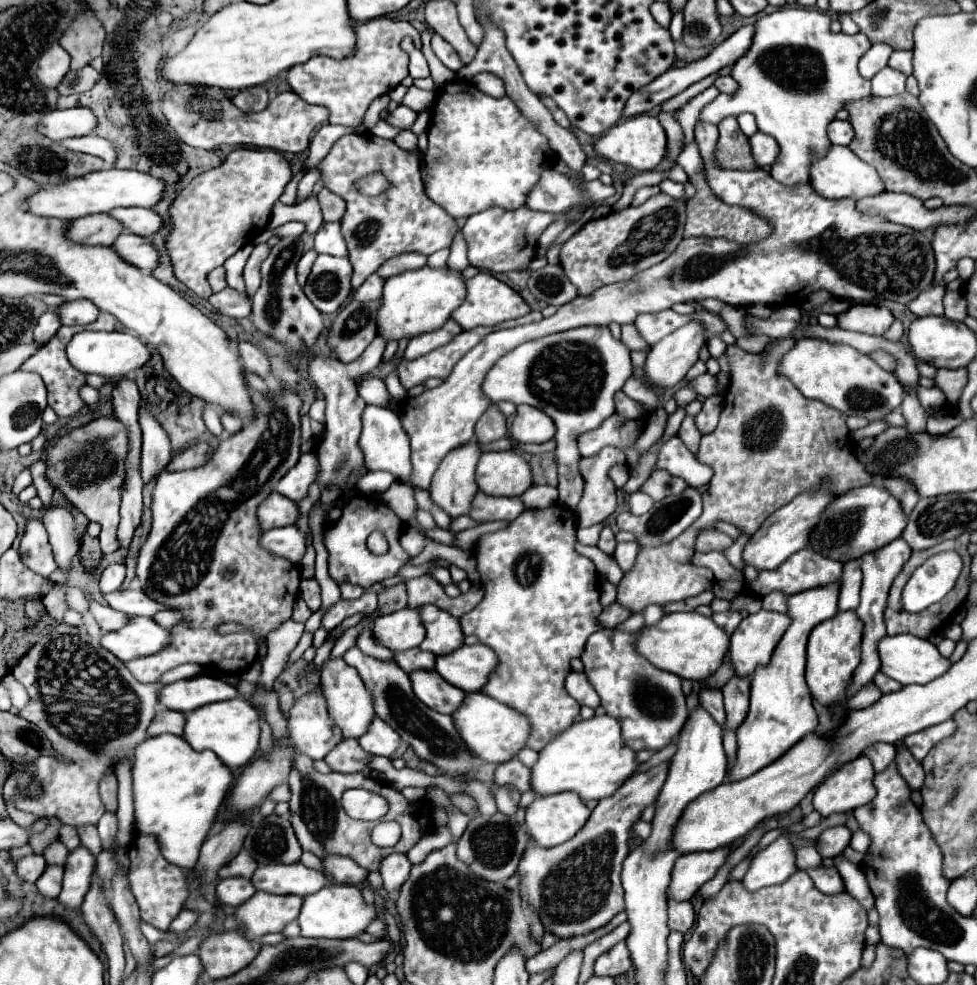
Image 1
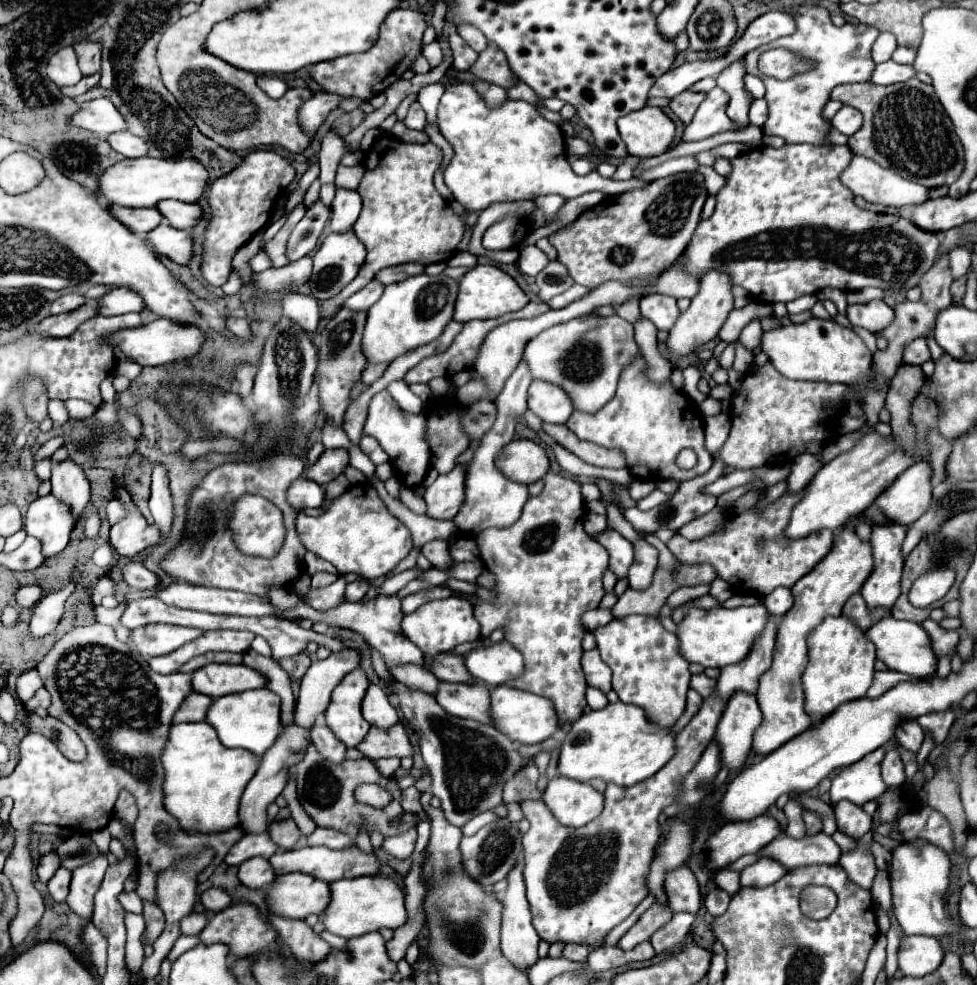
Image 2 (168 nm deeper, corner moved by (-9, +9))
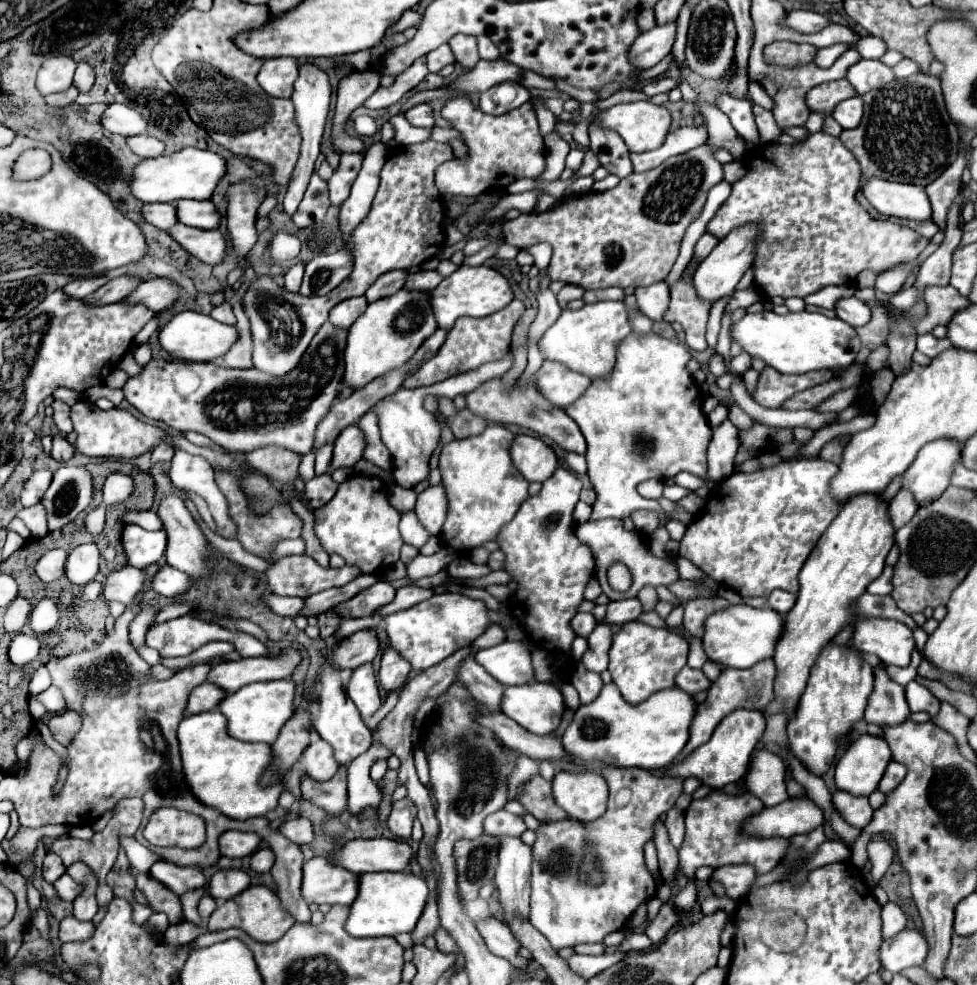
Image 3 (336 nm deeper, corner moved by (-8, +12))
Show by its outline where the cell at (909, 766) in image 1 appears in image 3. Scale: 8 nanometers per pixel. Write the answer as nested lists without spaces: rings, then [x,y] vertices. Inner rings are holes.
[[[884,665],[874,669],[874,693],[866,709],[866,721],[876,725],[898,725],[910,717],[908,703],[904,699],[904,687],[894,683]]]

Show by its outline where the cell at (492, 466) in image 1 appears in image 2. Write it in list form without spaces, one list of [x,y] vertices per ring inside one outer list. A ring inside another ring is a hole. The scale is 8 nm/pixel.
[[[511,440],[497,456],[497,468],[513,482],[533,484],[549,470],[545,450],[533,440]]]

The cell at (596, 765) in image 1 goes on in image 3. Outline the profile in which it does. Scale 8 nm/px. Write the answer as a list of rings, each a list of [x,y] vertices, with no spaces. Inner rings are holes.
[[[608,683],[592,703],[578,707],[562,737],[562,745],[572,757],[580,761],[598,759],[614,767],[662,769],[670,765],[686,747],[696,709],[698,705],[694,695],[682,691],[680,687],[658,691],[646,701],[632,705],[624,701],[620,689],[614,683]]]

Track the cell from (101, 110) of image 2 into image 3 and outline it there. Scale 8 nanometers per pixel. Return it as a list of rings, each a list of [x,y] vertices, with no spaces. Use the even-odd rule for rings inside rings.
[[[112,103],[104,111],[102,125],[110,133],[118,133],[118,135],[124,135],[124,137],[132,137],[132,135],[146,133],[148,121],[138,111],[126,107],[126,105],[120,105],[120,103]]]

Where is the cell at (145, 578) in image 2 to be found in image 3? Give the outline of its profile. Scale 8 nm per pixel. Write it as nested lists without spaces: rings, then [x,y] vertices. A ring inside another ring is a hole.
[[[164,567],[156,573],[154,577],[154,591],[164,595],[164,597],[178,597],[184,595],[192,587],[190,575],[174,569],[174,567]]]

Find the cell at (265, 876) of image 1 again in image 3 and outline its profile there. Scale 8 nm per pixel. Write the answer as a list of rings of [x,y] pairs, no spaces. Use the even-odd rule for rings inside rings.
[[[358,839],[346,843],[340,853],[330,855],[340,867],[358,875],[368,871],[406,871],[414,851],[402,839]]]

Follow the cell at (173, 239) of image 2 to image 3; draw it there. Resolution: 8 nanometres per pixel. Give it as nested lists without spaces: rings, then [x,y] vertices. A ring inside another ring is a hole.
[[[178,223],[170,229],[170,235],[188,253],[192,253],[194,257],[198,257],[204,263],[218,265],[226,257],[228,241],[226,241],[224,233],[220,233],[220,231],[204,231],[204,229],[196,229],[196,227],[188,227],[188,225]]]

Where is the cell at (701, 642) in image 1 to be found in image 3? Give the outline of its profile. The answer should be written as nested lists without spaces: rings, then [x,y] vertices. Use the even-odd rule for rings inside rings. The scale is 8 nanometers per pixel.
[[[732,605],[706,619],[706,633],[702,639],[704,651],[710,661],[722,663],[724,667],[748,669],[762,659],[774,657],[774,647],[784,631],[784,617],[772,609],[754,609],[748,605]]]

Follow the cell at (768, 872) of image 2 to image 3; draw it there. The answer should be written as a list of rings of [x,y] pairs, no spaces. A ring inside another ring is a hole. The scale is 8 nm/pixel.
[[[720,867],[710,877],[710,881],[722,883],[726,889],[726,895],[732,899],[740,899],[742,895],[746,895],[754,879],[756,875],[754,871],[750,871],[750,867]]]

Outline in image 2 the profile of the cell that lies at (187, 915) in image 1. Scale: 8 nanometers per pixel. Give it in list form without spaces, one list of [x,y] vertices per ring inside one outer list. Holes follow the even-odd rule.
[[[209,888],[209,890],[205,890],[201,894],[201,904],[203,904],[205,910],[219,912],[219,910],[223,910],[223,908],[227,908],[231,904],[231,898],[221,888]]]

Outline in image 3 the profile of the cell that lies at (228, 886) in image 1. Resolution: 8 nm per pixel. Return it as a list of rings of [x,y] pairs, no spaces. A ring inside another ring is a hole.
[[[260,847],[254,855],[252,855],[252,861],[250,861],[250,867],[252,871],[256,873],[266,873],[270,871],[274,865],[274,853],[270,851],[270,847]]]

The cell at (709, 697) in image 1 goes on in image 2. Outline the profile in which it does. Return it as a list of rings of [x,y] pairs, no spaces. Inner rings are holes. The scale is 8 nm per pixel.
[[[697,674],[691,678],[691,688],[695,688],[703,698],[709,698],[717,690],[717,680],[707,678],[705,674]]]

